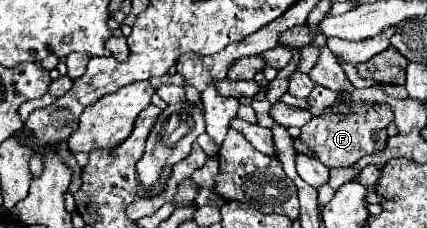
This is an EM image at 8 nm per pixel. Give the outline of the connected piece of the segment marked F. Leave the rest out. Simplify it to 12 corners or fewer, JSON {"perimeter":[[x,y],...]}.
{"perimeter":[[359,104],[323,112],[301,128],[327,168],[351,168],[385,150],[389,104]]}

